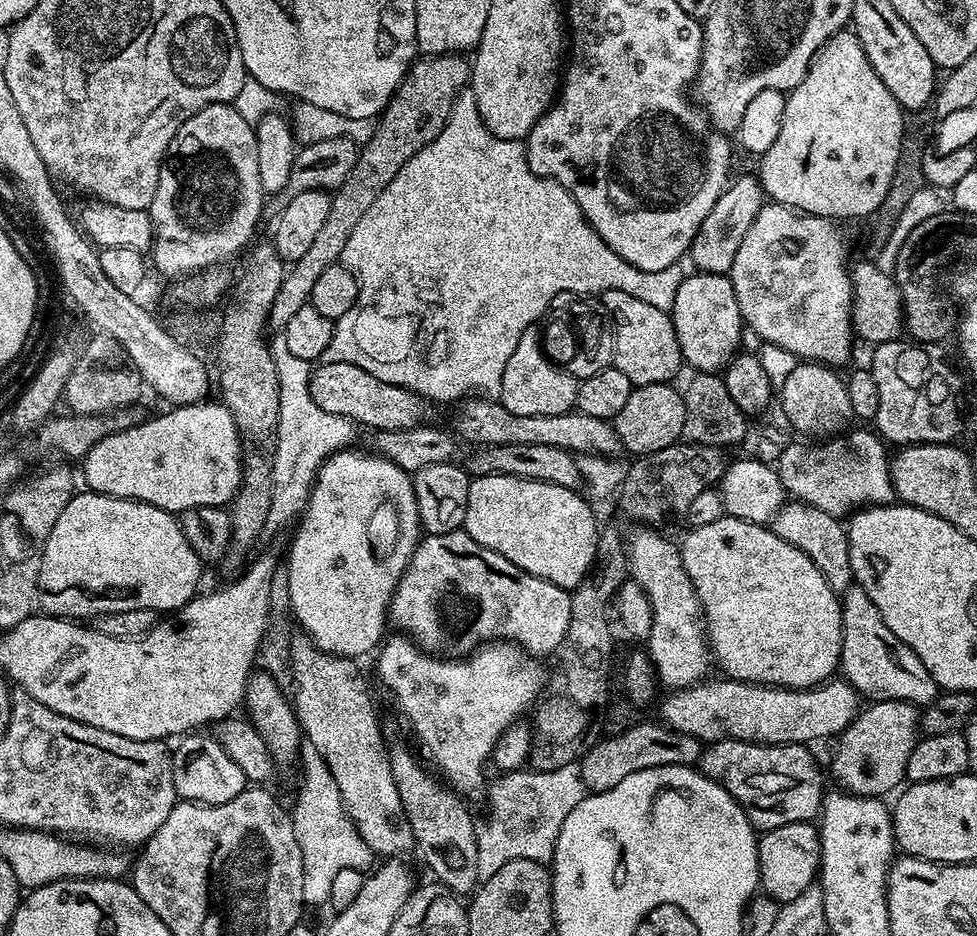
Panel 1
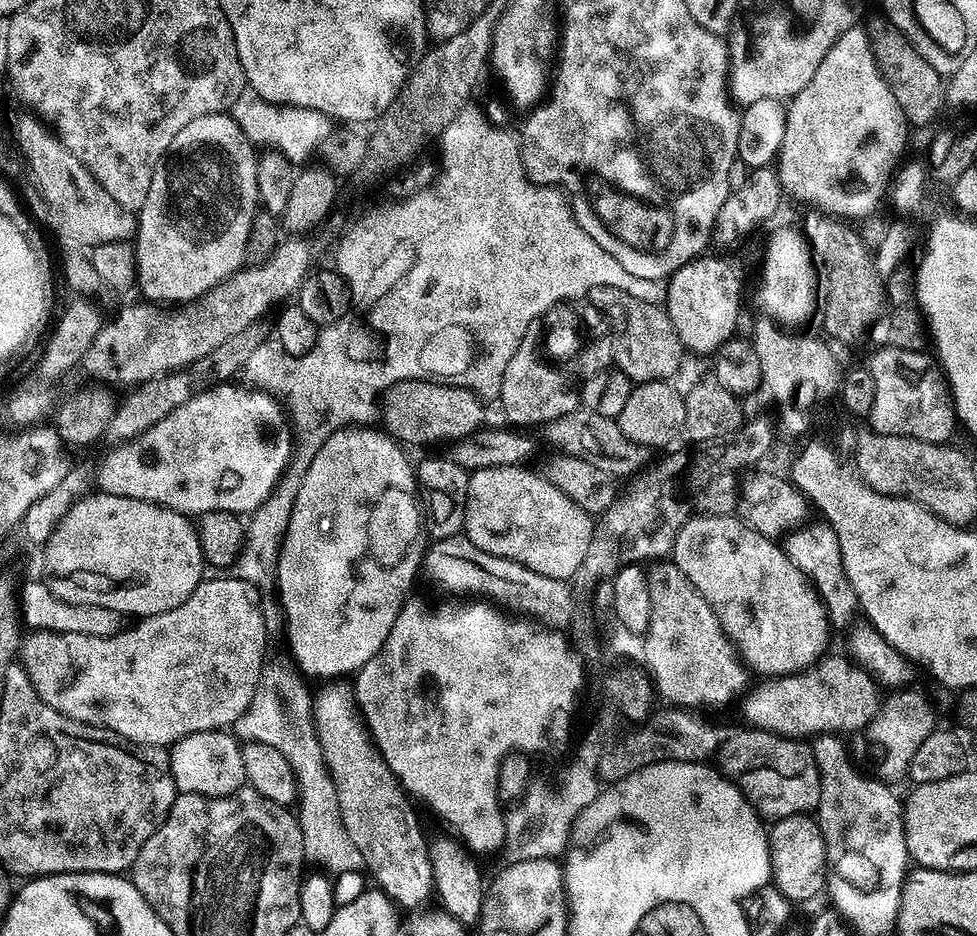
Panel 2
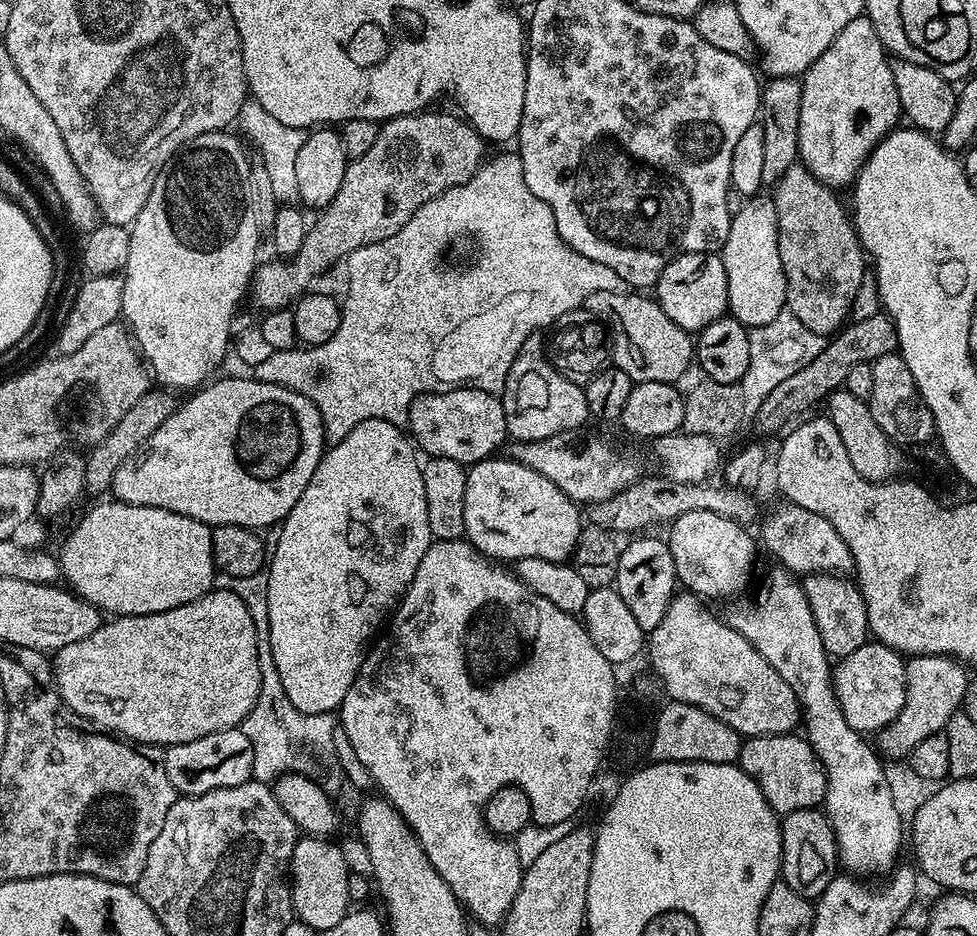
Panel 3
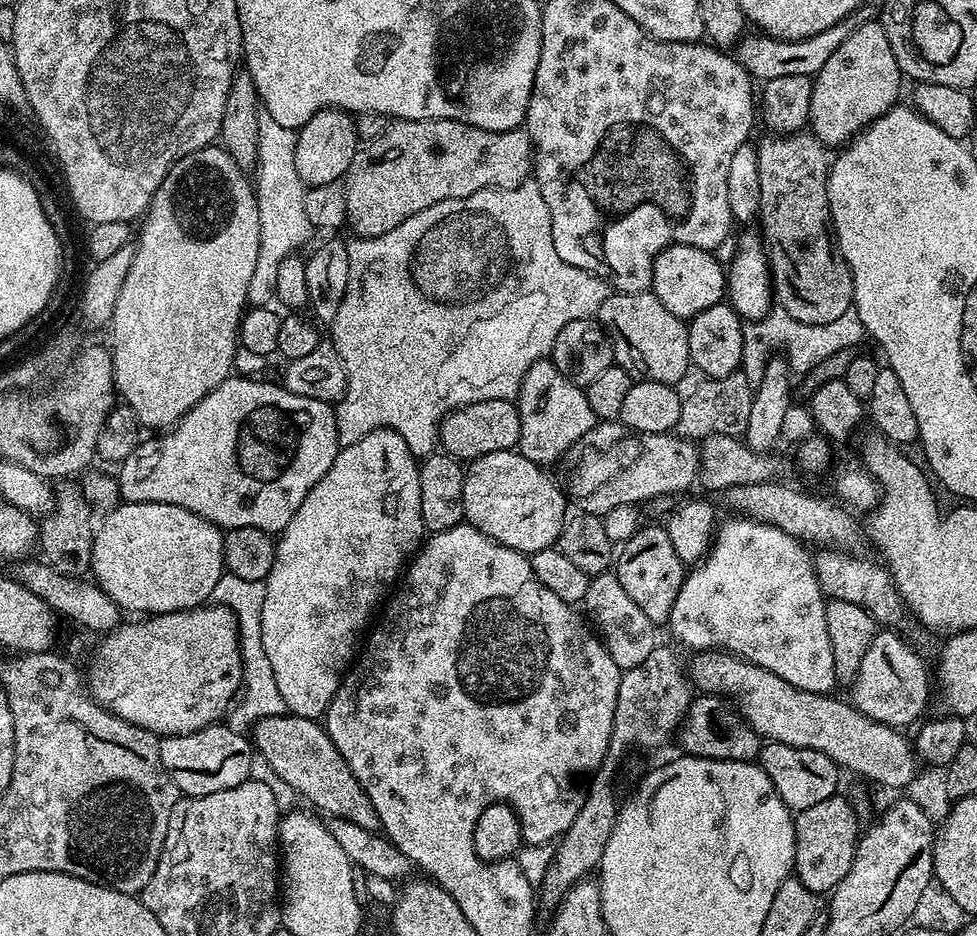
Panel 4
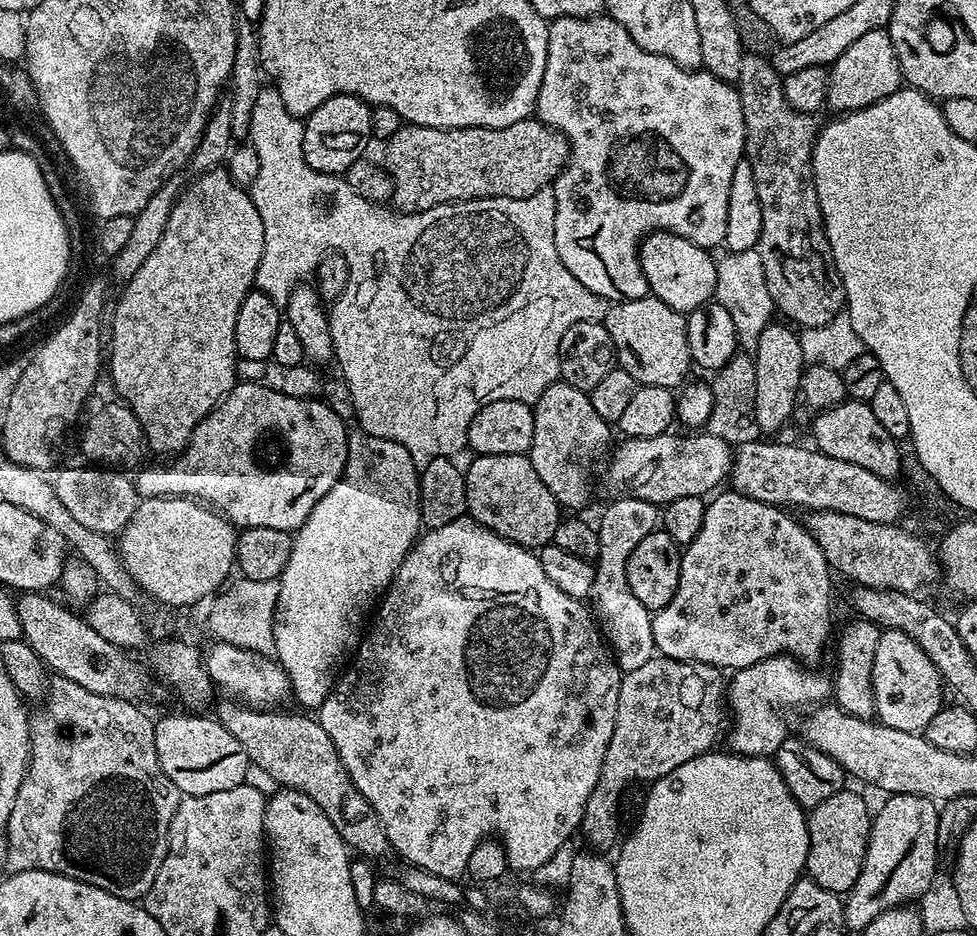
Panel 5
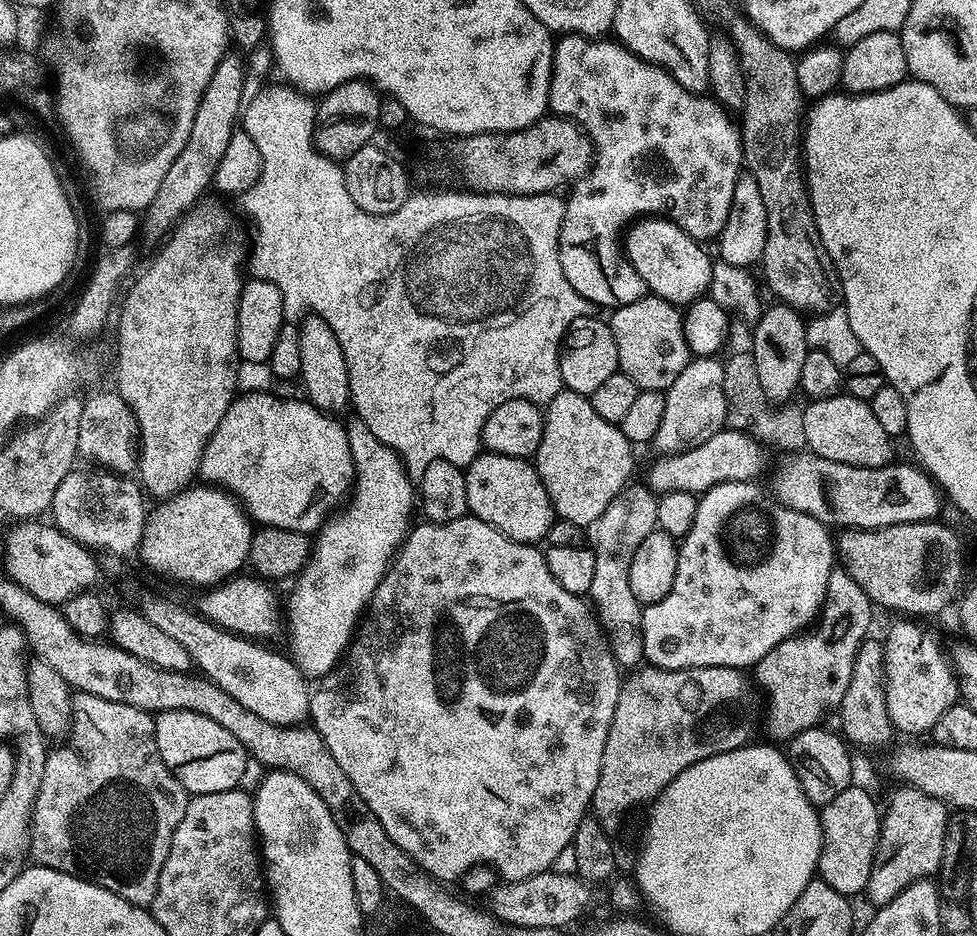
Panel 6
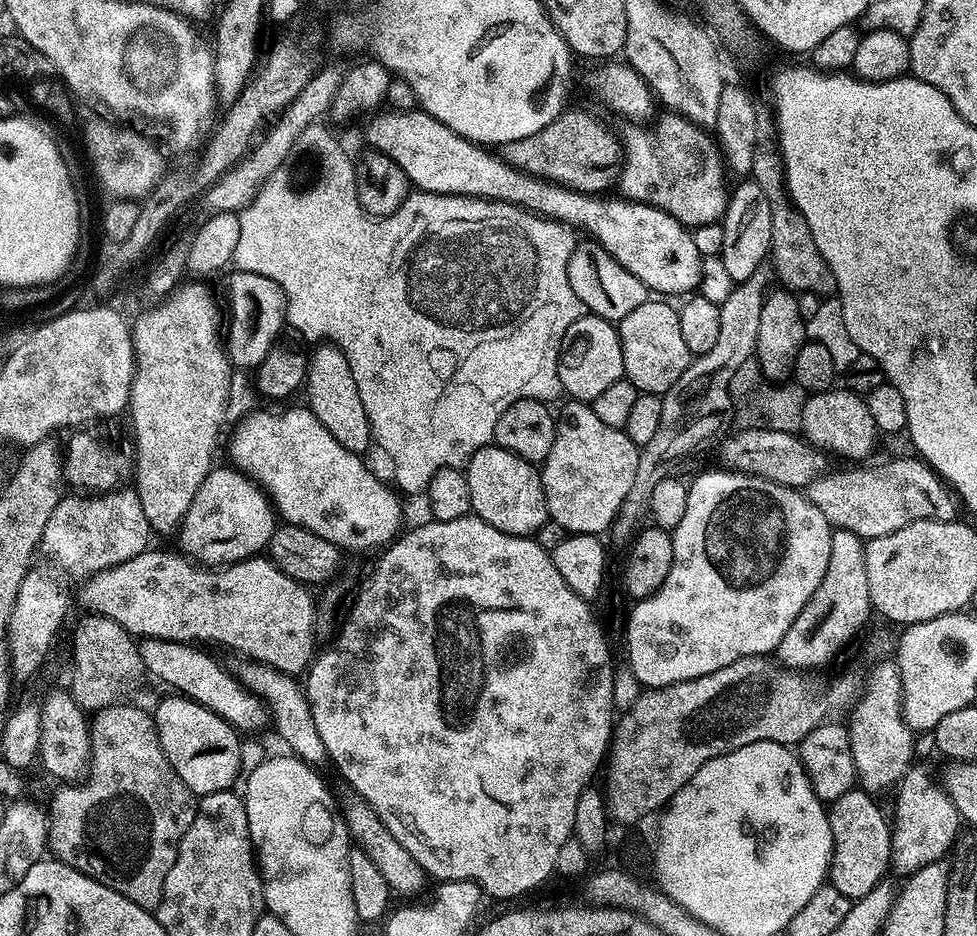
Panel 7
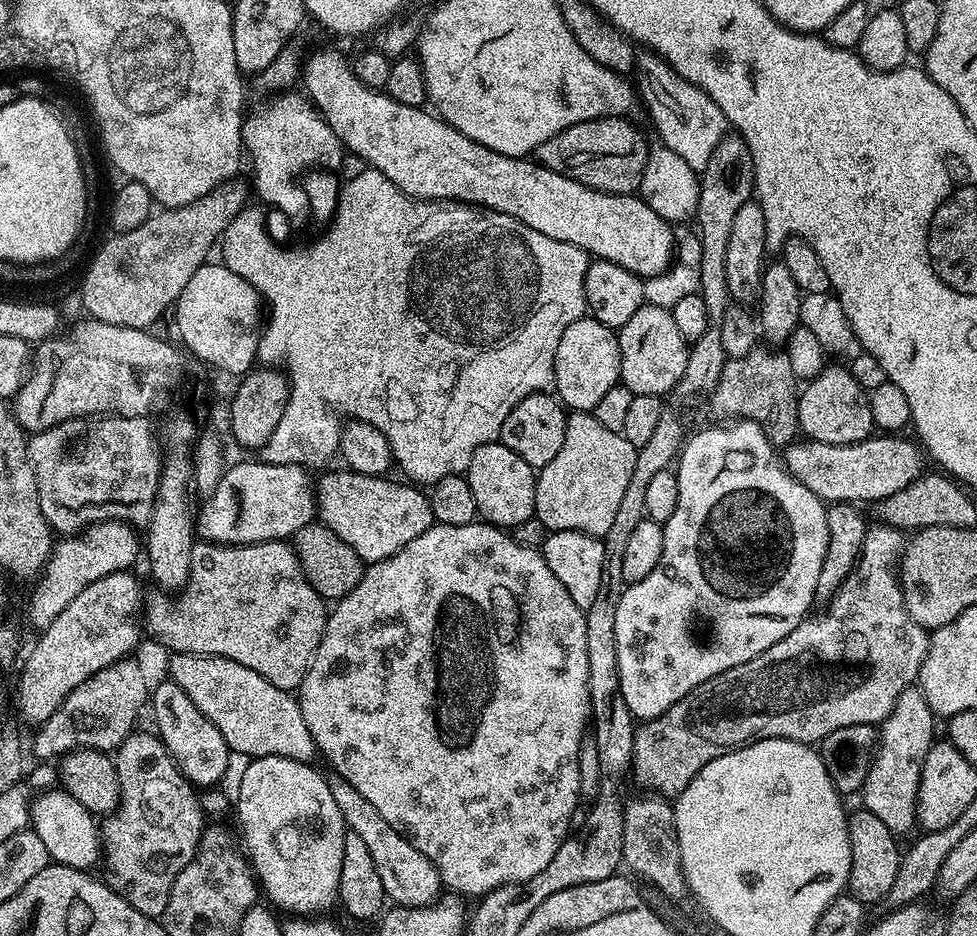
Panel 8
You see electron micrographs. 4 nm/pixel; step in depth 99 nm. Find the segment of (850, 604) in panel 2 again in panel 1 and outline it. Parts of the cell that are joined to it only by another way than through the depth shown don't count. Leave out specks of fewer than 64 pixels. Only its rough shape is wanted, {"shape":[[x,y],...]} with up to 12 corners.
{"shape":[[788,502],[770,521],[838,594],[853,587],[848,533],[812,504]]}

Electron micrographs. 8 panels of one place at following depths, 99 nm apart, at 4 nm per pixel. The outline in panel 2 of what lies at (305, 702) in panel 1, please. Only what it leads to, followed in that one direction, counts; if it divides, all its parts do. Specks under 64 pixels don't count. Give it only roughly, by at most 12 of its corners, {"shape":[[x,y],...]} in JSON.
{"shape":[[351,691],[314,700],[341,824],[375,887],[434,892],[430,840]]}

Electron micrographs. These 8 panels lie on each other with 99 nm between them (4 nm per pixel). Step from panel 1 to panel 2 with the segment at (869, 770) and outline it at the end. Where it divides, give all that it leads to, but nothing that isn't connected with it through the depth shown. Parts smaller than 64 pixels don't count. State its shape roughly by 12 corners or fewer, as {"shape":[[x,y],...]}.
{"shape":[[916,686],[891,693],[862,729],[875,775],[904,780],[938,727]]}

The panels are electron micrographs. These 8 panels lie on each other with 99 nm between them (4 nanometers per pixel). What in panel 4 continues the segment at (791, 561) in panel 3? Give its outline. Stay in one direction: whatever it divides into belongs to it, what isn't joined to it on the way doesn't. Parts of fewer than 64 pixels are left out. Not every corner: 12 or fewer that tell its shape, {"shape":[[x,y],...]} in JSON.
{"shape":[[839,550],[815,553],[828,600],[872,613],[917,652],[937,637],[906,611],[887,568]]}

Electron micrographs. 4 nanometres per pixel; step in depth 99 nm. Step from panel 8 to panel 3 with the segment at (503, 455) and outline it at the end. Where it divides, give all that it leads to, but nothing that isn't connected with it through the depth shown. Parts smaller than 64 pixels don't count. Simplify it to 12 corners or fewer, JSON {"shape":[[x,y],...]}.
{"shape":[[511,458],[468,468],[464,536],[567,561],[581,509]]}

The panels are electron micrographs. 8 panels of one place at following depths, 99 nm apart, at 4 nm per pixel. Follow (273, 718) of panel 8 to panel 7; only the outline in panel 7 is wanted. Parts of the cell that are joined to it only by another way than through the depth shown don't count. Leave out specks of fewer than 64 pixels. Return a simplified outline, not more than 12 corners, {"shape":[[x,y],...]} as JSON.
{"shape":[[139,641],[145,671],[239,733],[265,702],[201,647]]}

